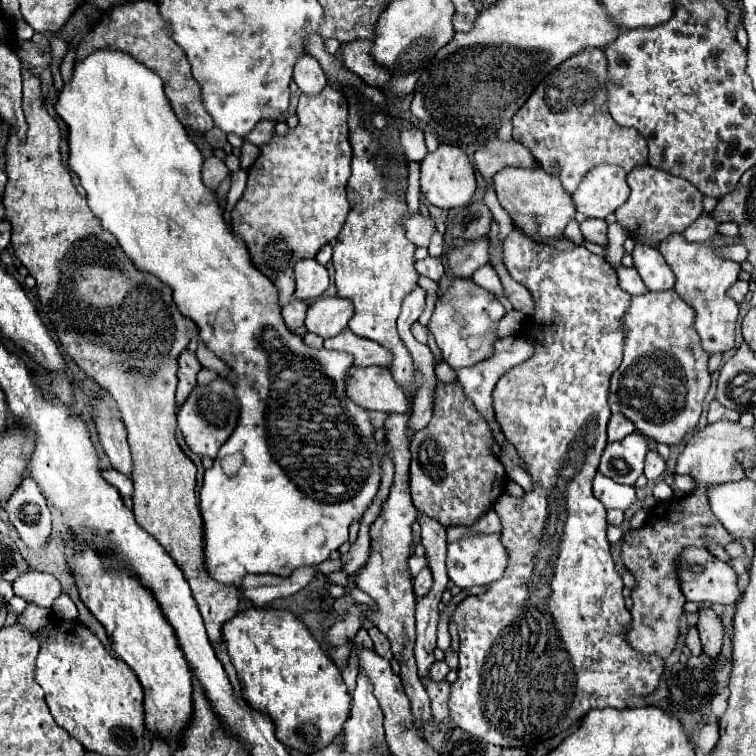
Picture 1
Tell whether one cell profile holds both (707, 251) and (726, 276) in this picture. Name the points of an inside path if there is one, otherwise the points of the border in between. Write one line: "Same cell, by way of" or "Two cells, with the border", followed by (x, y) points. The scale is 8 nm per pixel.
Same cell, by way of (718, 274)

